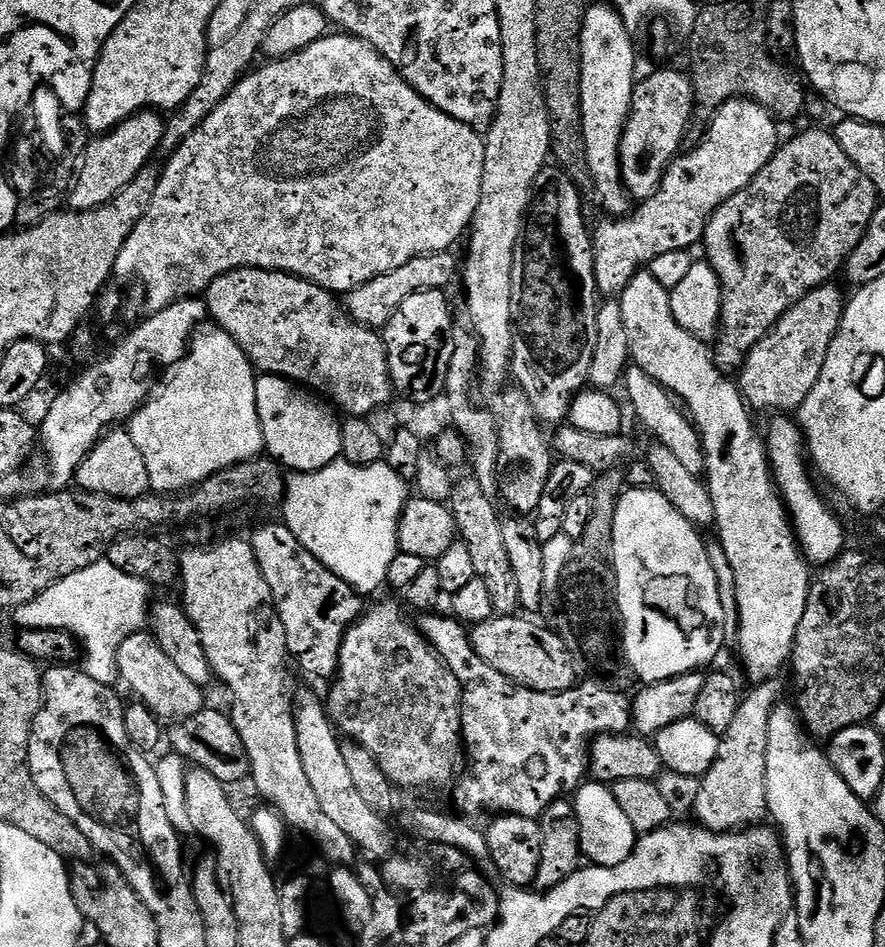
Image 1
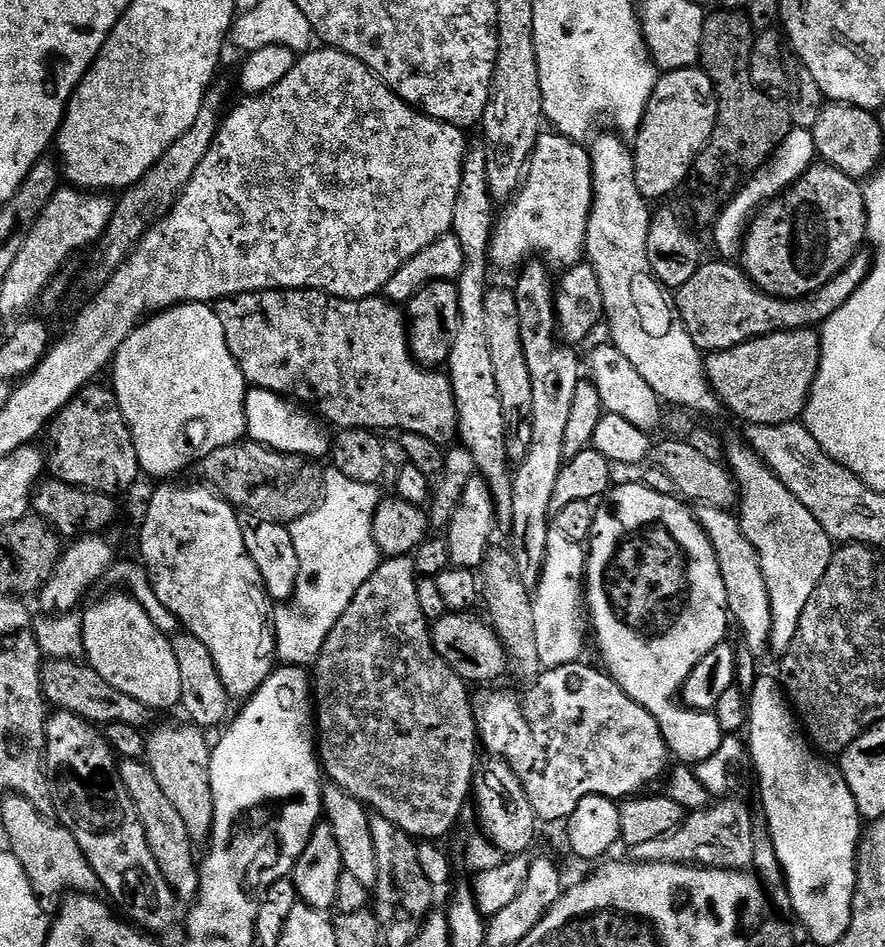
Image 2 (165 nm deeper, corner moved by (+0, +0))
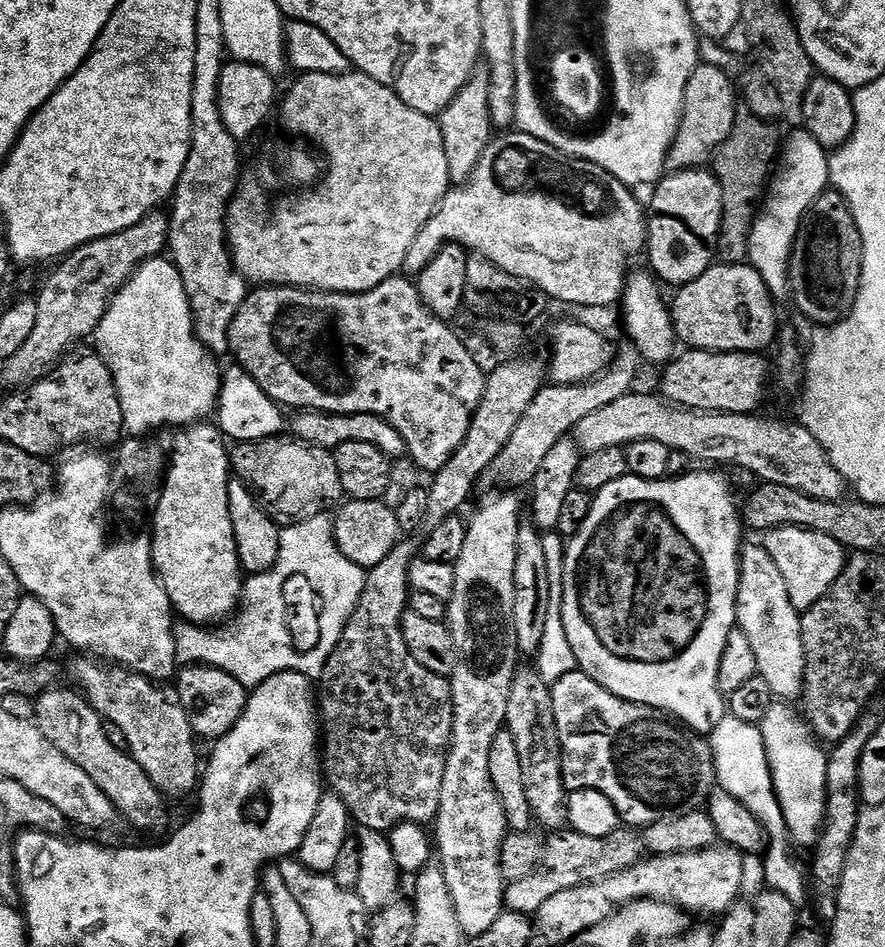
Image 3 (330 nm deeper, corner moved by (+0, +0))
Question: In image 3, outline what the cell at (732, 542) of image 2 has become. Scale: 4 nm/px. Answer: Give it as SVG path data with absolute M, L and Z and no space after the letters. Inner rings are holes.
M745 543L740 549L740 581L738 582L738 598L736 599L736 624L750 638L750 646L754 649L756 671L770 685L773 697L784 702L796 702L801 699L804 690L804 654L802 640L801 613L790 602L790 590L786 590L786 578L782 578L782 570L778 570L774 558L764 549L763 543Z

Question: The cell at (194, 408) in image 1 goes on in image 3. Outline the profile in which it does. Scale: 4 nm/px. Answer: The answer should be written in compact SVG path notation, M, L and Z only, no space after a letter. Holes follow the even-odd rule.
M157 258L154 260L148 260L141 268L133 274L131 280L126 281L120 291L116 293L116 296L110 302L110 306L106 310L106 314L102 318L102 322L96 328L94 333L94 341L96 340L95 347L98 349L101 356L103 356L106 366L110 370L110 374L114 378L116 383L116 389L118 390L118 398L122 402L122 418L124 419L124 430L129 437L132 438L144 438L152 432L155 428L176 428L181 426L187 426L190 424L199 424L207 421L208 416L217 411L220 403L220 377L222 375L221 365L216 365L217 357L213 353L209 352L196 336L196 327L192 321L192 307L188 301L188 295L186 294L186 286L182 282L182 274L176 269L175 264L168 258Z

